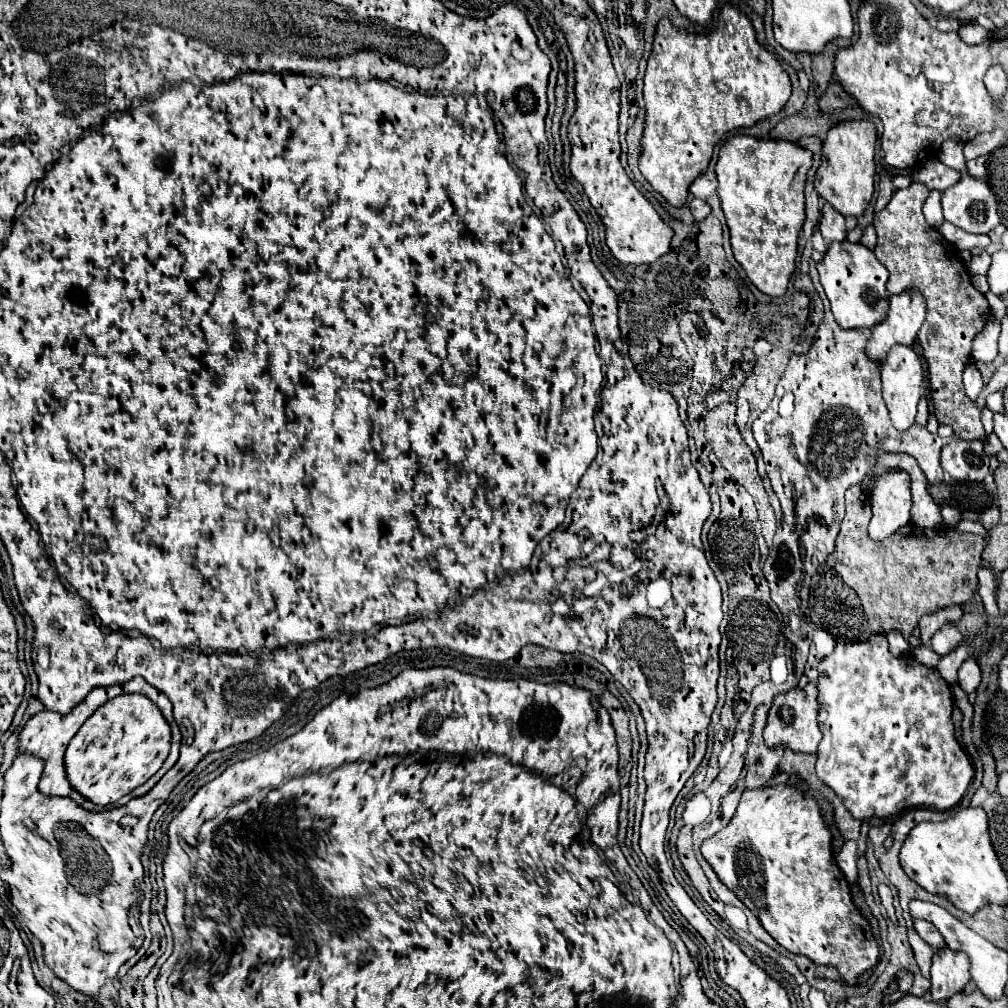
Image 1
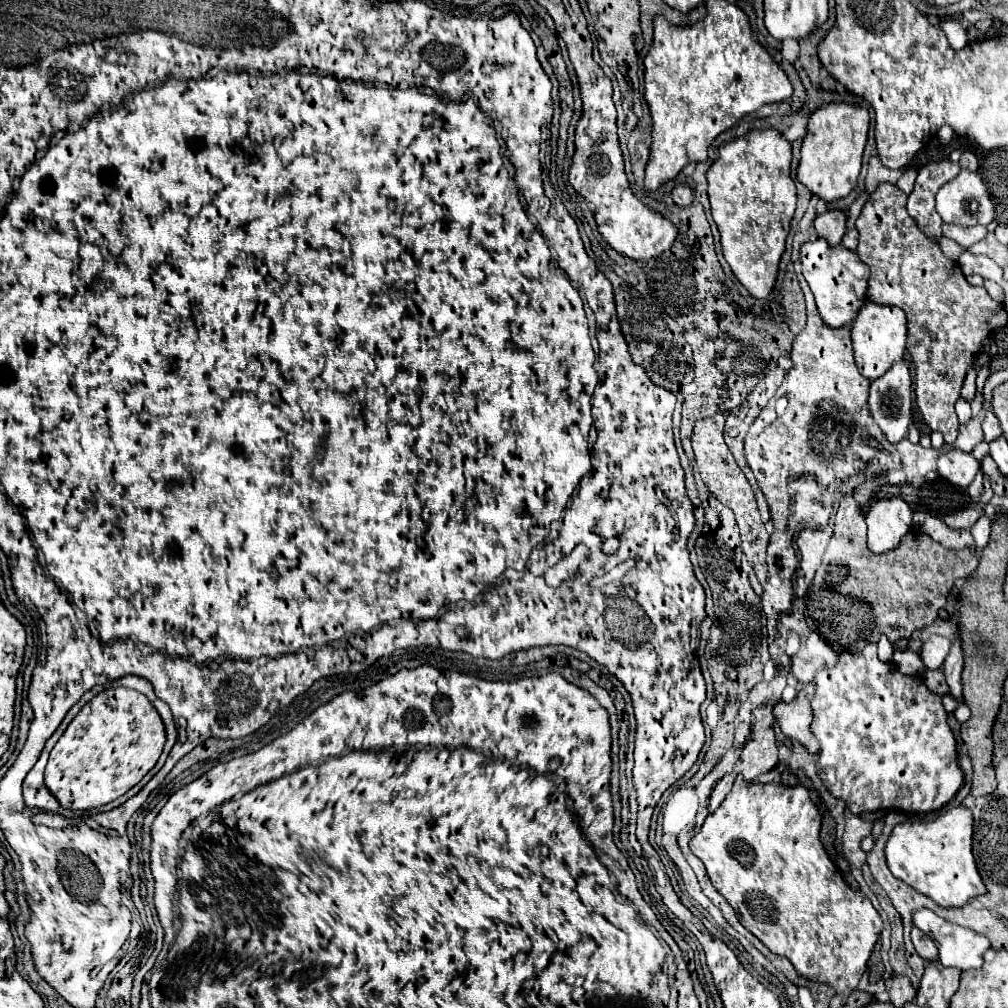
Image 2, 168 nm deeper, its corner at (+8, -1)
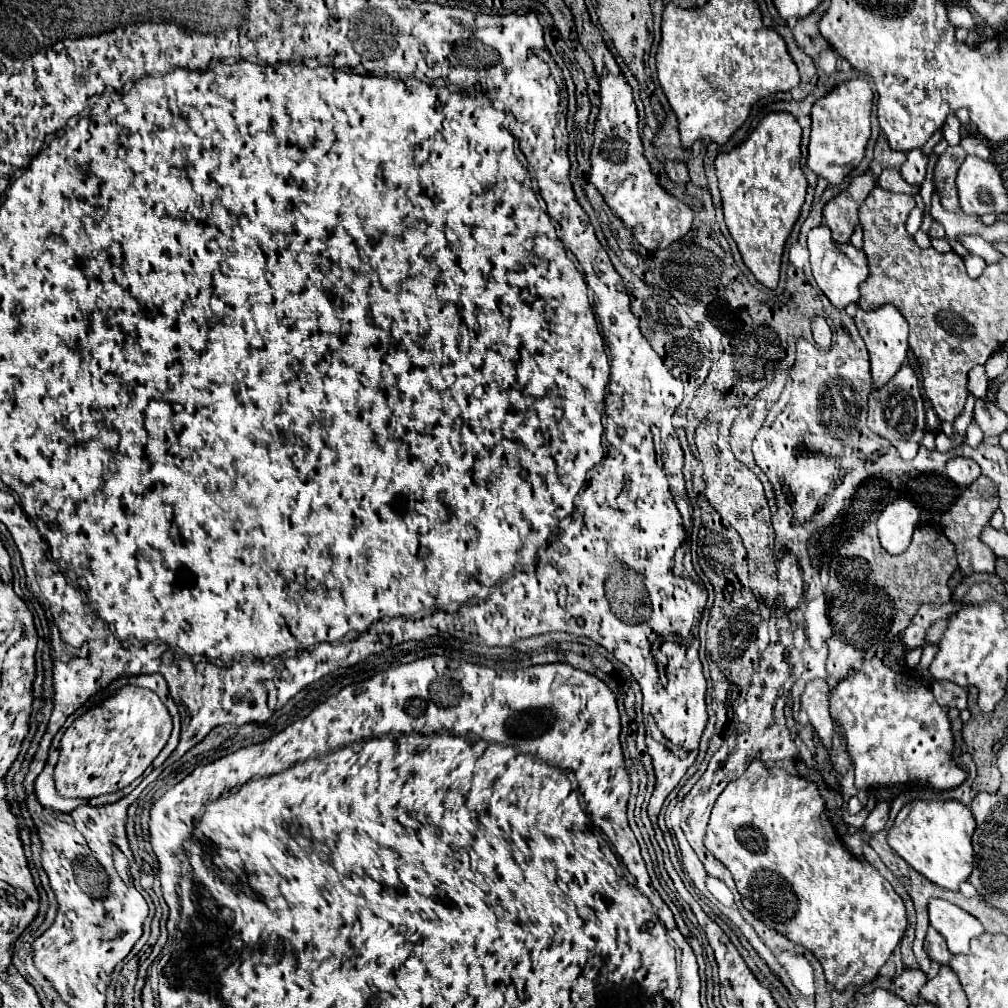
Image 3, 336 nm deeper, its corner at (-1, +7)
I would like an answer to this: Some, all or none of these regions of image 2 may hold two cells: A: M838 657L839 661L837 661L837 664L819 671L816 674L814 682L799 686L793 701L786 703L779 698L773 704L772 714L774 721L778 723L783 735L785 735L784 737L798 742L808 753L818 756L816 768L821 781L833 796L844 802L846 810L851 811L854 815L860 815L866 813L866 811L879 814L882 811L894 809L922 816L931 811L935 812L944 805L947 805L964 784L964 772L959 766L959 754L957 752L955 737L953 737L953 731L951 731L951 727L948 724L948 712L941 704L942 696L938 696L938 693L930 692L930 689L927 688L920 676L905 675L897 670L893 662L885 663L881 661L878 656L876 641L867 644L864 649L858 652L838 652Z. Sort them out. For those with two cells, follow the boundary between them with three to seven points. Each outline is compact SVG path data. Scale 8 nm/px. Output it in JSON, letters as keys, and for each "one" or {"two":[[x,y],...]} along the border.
{"A":{"two":[[814,682],[809,729],[819,744],[817,754]]}}

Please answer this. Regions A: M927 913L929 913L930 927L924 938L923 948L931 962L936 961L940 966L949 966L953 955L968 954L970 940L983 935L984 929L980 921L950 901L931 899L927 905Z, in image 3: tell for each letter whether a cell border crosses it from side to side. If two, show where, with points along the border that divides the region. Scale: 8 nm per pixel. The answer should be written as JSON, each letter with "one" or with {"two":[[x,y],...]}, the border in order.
{"A":{"two":[[930,926],[944,939],[947,948],[953,954]]}}

